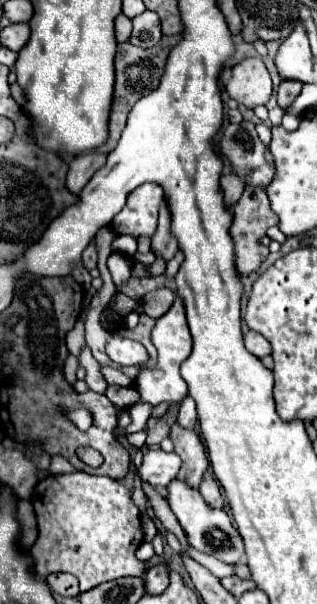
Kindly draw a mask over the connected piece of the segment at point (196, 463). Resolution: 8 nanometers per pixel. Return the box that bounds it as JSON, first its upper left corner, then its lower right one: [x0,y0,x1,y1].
[169,423,209,487]

